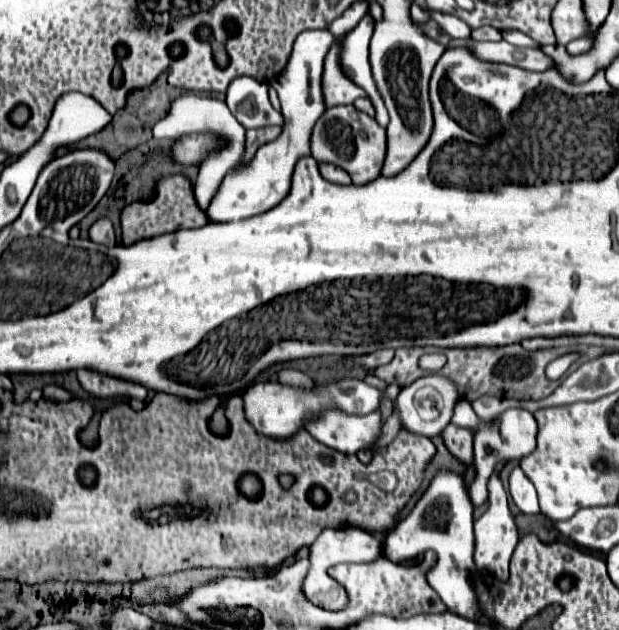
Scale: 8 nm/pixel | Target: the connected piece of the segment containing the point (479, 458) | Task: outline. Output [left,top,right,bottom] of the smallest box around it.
[452,400,536,482]

